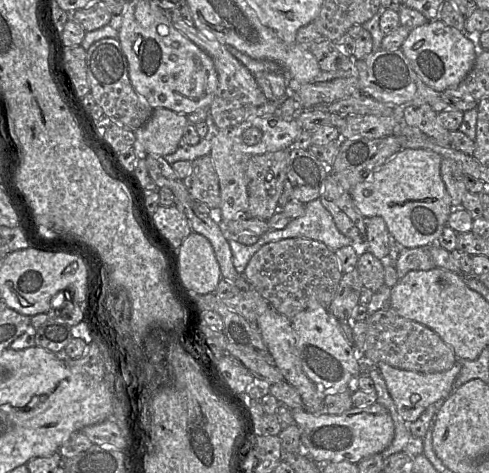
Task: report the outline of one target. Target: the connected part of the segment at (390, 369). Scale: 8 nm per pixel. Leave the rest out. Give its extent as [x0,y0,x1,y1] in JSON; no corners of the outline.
[376,359,460,423]

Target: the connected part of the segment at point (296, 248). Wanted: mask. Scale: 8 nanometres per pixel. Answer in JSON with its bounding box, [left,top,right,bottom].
[243,238,343,319]

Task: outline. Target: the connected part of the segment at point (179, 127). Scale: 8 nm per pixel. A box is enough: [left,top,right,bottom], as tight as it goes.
[134,108,187,157]

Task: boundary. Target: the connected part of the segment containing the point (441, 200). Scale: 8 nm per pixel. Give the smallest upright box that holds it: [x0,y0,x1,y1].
[350,149,452,248]

